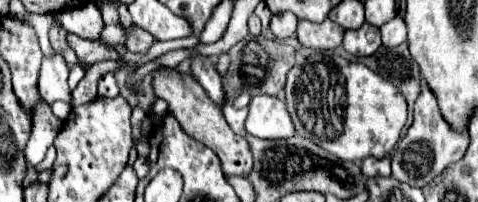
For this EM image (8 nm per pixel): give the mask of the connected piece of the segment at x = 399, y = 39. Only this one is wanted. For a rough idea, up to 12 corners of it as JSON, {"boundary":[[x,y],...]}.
{"boundary":[[396,16],[380,28],[382,44],[394,48],[406,40],[406,22]]}

